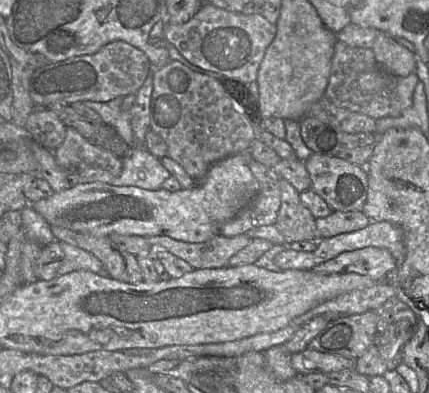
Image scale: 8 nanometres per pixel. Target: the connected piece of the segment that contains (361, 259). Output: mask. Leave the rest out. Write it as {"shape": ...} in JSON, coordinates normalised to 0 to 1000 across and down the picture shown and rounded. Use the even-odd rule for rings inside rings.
{"shape":[[[851,628],[800,641],[725,687],[751,700],[832,695],[865,707],[872,718],[886,718],[918,682],[921,662],[904,636]]]}

